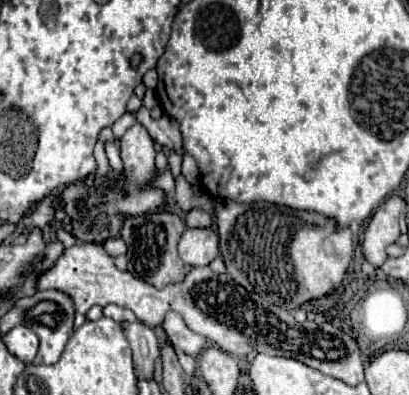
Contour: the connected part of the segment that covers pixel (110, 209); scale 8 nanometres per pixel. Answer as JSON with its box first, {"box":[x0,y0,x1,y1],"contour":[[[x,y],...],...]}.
{"box":[59,123,167,243],"contour":[[[135,123],[131,129],[125,131],[125,135],[119,139],[121,159],[123,159],[123,171],[125,171],[125,183],[117,183],[117,179],[107,179],[99,187],[73,187],[69,185],[67,191],[59,195],[61,209],[71,219],[71,233],[79,243],[99,243],[119,237],[123,223],[127,217],[151,213],[163,205],[167,205],[167,193],[159,191],[157,187],[151,187],[157,179],[157,167],[155,167],[155,149],[153,139],[147,133],[147,129],[139,123]]]}

